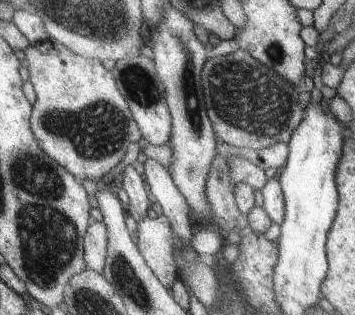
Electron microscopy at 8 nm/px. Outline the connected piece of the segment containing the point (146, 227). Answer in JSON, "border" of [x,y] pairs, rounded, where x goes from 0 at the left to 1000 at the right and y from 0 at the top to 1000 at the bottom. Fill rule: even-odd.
{"border":[[[445,683],[434,695],[400,689],[386,702],[380,762],[394,803],[445,879],[445,892],[485,924],[499,892],[499,816],[490,743],[476,695]]]}

